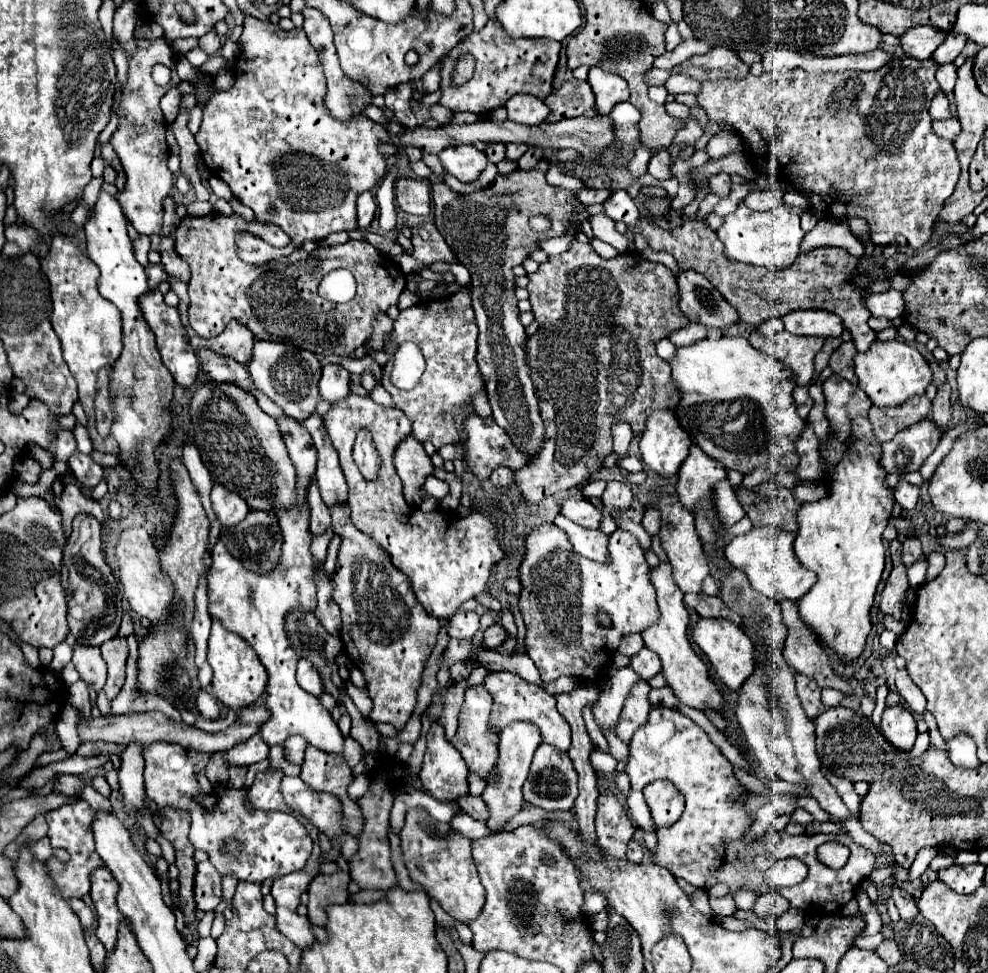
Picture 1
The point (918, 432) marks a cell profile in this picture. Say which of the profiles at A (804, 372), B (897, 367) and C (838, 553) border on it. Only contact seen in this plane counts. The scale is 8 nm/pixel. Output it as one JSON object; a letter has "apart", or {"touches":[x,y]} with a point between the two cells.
{"A":"apart","B":"apart","C":{"touches":[881,459]}}

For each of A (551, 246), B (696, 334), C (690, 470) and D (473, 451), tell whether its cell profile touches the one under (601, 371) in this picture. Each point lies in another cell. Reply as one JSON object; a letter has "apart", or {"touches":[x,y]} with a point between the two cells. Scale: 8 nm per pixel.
{"A":{"touches":[564,250]},"B":{"touches":[678,328]},"C":"apart","D":{"touches":[522,466]}}

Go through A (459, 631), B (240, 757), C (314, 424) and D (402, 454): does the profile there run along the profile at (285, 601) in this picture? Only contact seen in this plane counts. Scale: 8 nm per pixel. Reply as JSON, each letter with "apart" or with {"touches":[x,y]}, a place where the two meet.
{"A":"apart","B":{"touches":[263,739]},"C":{"touches":[313,444]},"D":"apart"}

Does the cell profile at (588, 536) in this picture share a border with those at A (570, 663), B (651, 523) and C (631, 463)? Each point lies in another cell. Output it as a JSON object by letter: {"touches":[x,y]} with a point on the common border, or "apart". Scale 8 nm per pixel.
{"A":{"touches":[582,554]},"B":"apart","C":"apart"}

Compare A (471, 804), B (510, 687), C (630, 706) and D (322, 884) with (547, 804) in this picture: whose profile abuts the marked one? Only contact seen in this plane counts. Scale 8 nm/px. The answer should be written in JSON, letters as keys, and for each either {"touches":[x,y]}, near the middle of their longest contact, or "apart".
{"A":"apart","B":{"touches":[554,746]},"C":"apart","D":"apart"}

